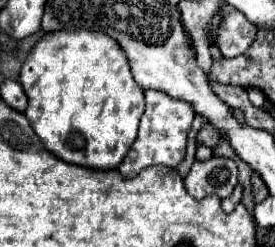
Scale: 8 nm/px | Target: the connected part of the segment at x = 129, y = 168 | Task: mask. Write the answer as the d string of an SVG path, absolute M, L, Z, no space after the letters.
M153 89L145 91L145 103L147 105L145 105L145 113L141 117L139 135L137 135L131 151L119 165L119 173L125 179L139 175L141 169L151 167L151 165L165 165L165 167L175 169L185 157L187 135L191 129L191 119L195 117L191 105L187 101L169 97L165 91L153 91Z

